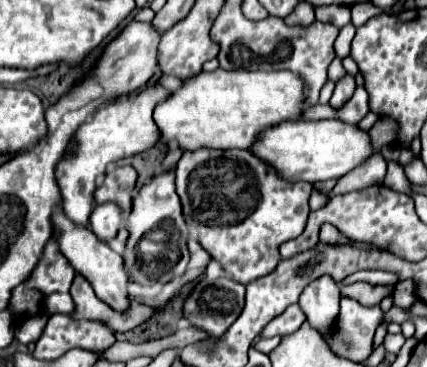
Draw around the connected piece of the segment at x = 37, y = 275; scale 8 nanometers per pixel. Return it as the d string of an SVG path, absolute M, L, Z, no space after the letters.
M53 228L53 236L45 246L43 256L29 276L29 288L41 292L41 296L49 296L53 292L69 292L71 282L73 266L61 256L61 250L57 248L57 230Z

